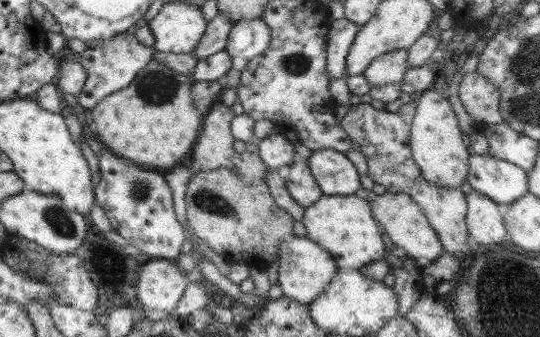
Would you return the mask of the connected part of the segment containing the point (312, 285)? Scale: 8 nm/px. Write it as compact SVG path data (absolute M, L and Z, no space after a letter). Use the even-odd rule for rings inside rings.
M293 236L283 242L279 247L278 257L278 285L283 296L304 304L310 304L320 293L325 292L338 270L337 262L331 253L306 236Z

